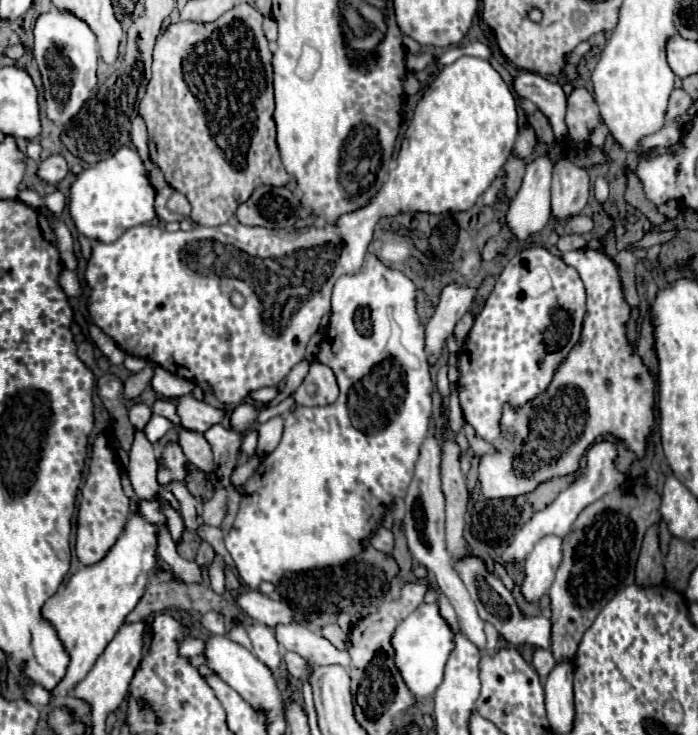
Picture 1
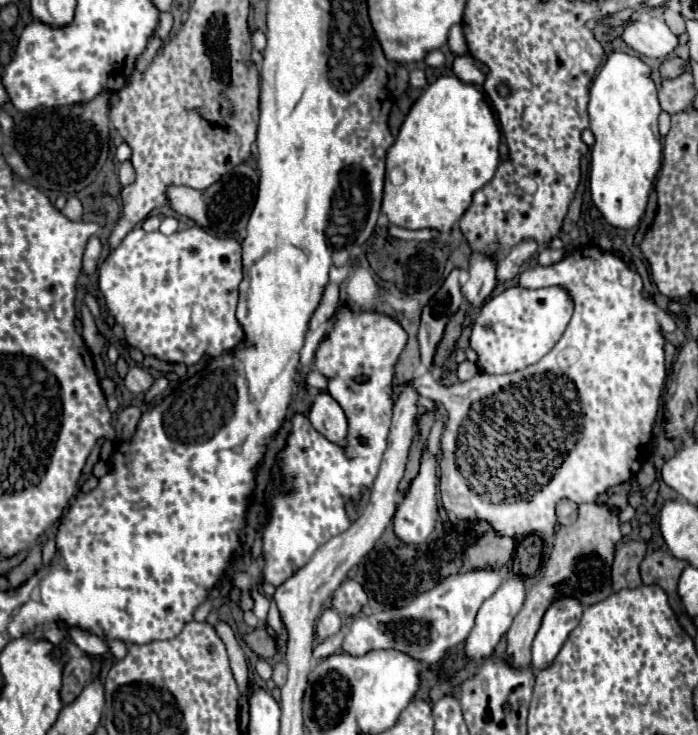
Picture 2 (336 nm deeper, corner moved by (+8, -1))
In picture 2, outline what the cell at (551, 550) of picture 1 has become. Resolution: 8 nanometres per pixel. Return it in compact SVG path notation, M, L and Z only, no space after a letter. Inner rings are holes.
M510 575L506 579L506 583L502 583L498 587L498 591L490 599L486 599L482 603L482 607L478 609L478 615L476 615L476 625L470 631L470 635L466 637L466 641L464 641L464 653L466 653L468 659L482 659L482 657L488 657L494 651L494 647L498 645L498 641L502 639L502 635L512 625L512 619L522 609L524 599L526 599L526 589L524 589L522 579L518 575Z

